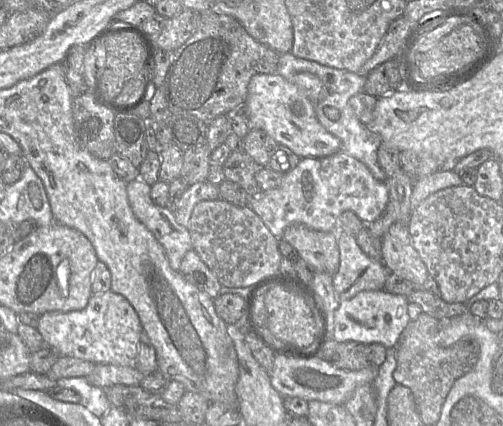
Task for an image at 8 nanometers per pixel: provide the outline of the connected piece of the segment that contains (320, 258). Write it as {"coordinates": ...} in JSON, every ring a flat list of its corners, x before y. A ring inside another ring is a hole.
{"coordinates":[[302,224,288,226,282,237,315,272,333,276,339,269,337,232,321,232]]}

